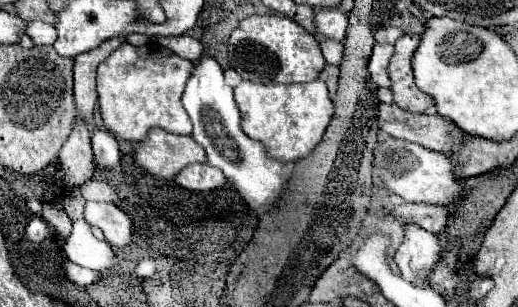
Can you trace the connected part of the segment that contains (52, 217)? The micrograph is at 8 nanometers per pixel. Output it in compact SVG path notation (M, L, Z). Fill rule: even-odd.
M44 204L44 210L42 210L42 216L44 216L44 220L48 220L64 238L68 238L70 236L70 230L72 230L72 222L70 222L70 218L62 212L62 210L56 210L54 206L50 206L50 204Z

